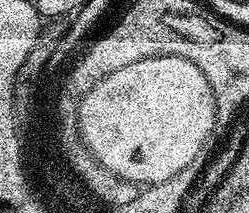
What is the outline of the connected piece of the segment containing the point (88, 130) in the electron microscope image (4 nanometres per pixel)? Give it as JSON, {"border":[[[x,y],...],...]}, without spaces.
{"border":[[[178,56],[131,62],[125,72],[111,74],[103,81],[81,108],[85,140],[113,172],[157,183],[179,174],[195,154],[205,152],[205,139],[217,123],[217,103],[203,70]]]}

